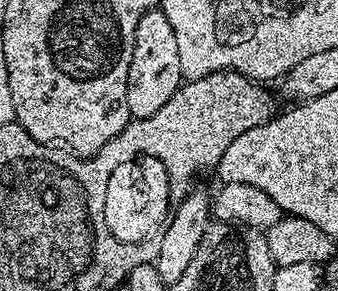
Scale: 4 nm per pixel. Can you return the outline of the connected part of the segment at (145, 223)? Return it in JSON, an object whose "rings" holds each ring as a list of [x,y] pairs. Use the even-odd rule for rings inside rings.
{"rings":[[[140,156],[136,159],[125,160],[120,165],[116,166],[115,170],[112,170],[112,175],[108,178],[108,186],[105,187],[104,210],[102,213],[104,214],[105,225],[108,226],[108,230],[112,232],[113,236],[116,237],[118,241],[132,242],[135,244],[138,241],[149,239],[155,233],[153,231],[158,226],[160,228],[169,217],[171,207],[170,189],[172,189],[172,183],[167,176],[166,168],[164,164],[162,164],[161,160],[155,158],[155,156]]]}

